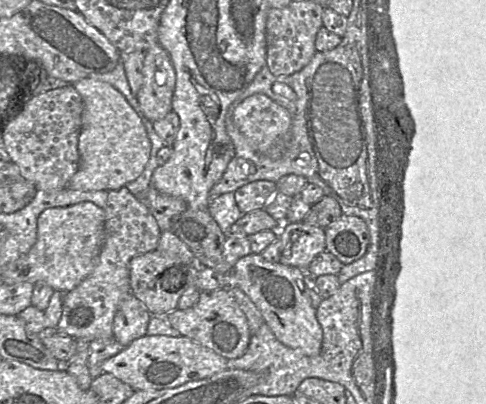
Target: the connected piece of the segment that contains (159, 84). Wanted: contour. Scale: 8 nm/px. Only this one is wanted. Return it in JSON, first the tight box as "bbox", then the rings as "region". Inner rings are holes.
{"bbox":[136,44,176,123],"region":[[[158,44],[144,56],[143,83],[136,99],[144,116],[152,123],[172,111],[176,73],[167,52]]]}

